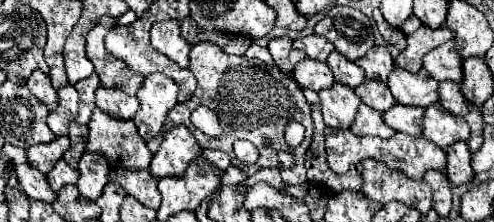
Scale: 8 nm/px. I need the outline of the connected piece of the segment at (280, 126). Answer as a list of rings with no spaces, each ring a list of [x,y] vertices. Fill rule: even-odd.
[[[199,42],[191,48],[191,66],[189,66],[189,70],[197,78],[197,90],[187,102],[175,104],[169,110],[165,126],[161,130],[163,134],[169,132],[173,126],[183,124],[191,130],[191,134],[197,138],[201,148],[219,148],[219,150],[227,152],[231,156],[231,164],[241,164],[243,166],[241,170],[245,170],[247,174],[253,174],[259,168],[277,166],[281,170],[281,178],[283,178],[285,184],[303,184],[307,180],[303,160],[305,160],[305,152],[311,144],[311,134],[313,134],[311,108],[309,108],[309,102],[305,100],[299,84],[291,78],[291,74],[285,74],[279,68],[263,64],[259,60],[249,60],[245,56],[229,56],[213,42]],[[201,104],[211,108],[216,113],[221,126],[225,128],[223,136],[209,138],[191,124],[189,116]],[[291,118],[305,126],[305,140],[297,148],[289,148],[285,138],[283,138],[283,130],[285,130],[285,126],[289,124]],[[267,138],[271,140],[269,148],[265,148]],[[235,140],[251,140],[259,150],[259,160],[255,164],[239,162],[233,154],[233,142]],[[277,150],[293,150],[295,166],[293,168],[281,168],[281,164],[277,160]]]

